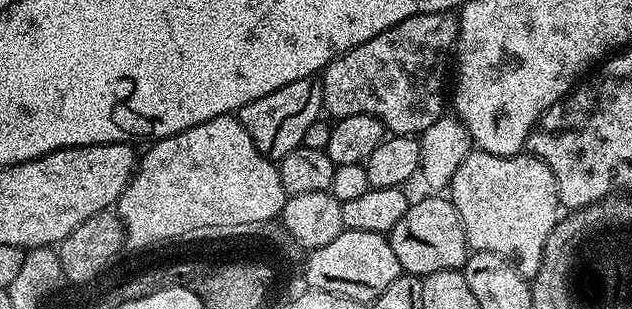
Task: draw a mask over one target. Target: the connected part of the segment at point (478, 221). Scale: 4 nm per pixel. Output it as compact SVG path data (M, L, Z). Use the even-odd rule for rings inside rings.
M471 149L462 161L449 186L451 204L461 217L461 225L465 229L467 246L471 251L488 251L511 260L515 268L532 280L541 265L541 257L546 249L549 233L561 218L561 204L557 193L557 181L540 159L530 153L518 155L494 155L488 151Z

